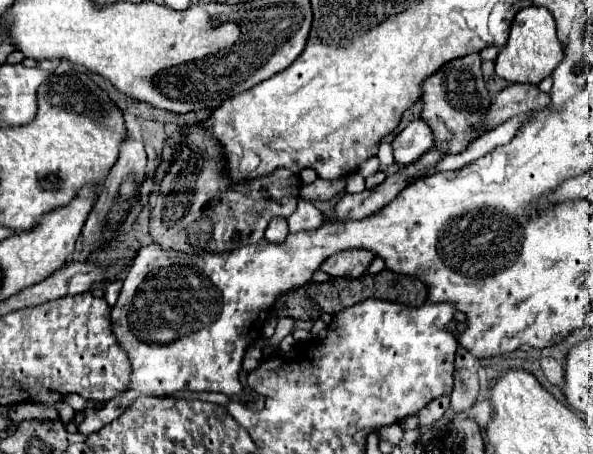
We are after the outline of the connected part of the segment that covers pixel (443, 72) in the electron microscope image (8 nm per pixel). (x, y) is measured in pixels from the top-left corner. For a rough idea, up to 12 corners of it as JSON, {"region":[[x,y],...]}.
{"region":[[479,53],[445,63],[423,87],[421,117],[443,153],[475,139],[491,101]]}

